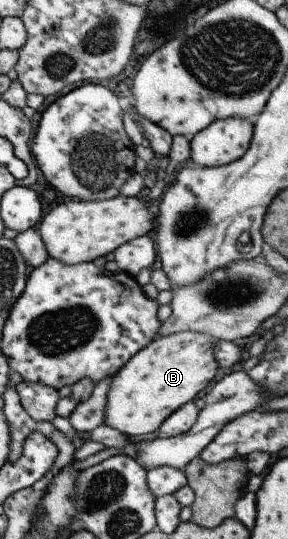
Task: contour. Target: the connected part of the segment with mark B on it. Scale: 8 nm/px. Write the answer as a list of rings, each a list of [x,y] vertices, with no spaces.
[[[192,331],[175,332],[151,340],[114,373],[107,392],[103,424],[127,437],[141,437],[155,431],[178,407],[195,400],[195,395],[215,377],[218,363],[214,347],[218,341],[217,338]]]

